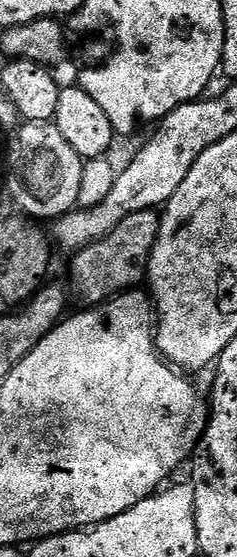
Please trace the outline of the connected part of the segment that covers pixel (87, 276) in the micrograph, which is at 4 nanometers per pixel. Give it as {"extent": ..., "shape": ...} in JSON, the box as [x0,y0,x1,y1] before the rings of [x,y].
{"extent":[72,210,161,307],"shape":[[[143,210],[126,216],[114,232],[86,248],[75,251],[72,262],[72,282],[74,294],[89,307],[99,306],[109,298],[123,294],[126,290],[139,287],[145,281],[148,272],[148,261],[160,231],[161,215],[156,210]]]}

